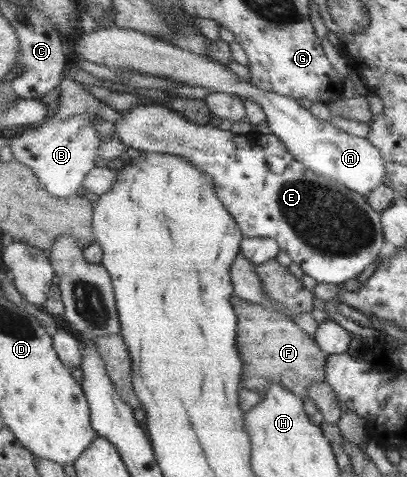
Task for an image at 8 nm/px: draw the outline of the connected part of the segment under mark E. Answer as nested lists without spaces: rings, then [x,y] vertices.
[[[141,102],[121,111],[114,130],[114,137],[128,148],[144,153],[170,153],[193,162],[216,183],[220,200],[239,222],[245,238],[277,240],[279,247],[298,264],[303,273],[317,282],[342,285],[352,278],[356,279],[379,259],[386,241],[381,212],[371,207],[365,195],[350,190],[340,181],[325,177],[296,160],[284,141],[272,133],[250,132],[240,135],[210,125],[196,126],[180,113],[168,109],[168,106],[151,102]]]

